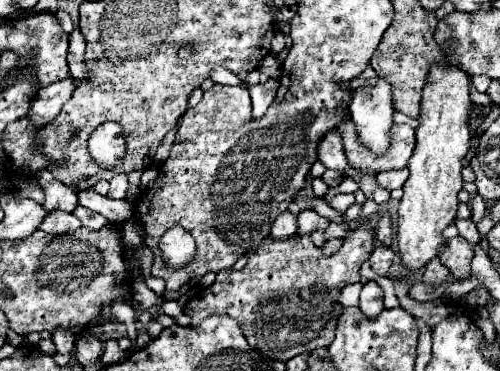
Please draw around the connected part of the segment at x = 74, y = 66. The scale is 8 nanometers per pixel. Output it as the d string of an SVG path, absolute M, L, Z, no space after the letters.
M73 28L73 32L69 34L69 52L67 52L67 64L73 78L87 78L83 54L85 54L85 38L79 28Z

